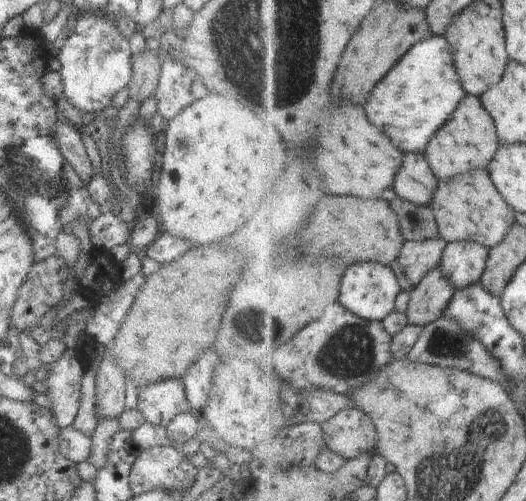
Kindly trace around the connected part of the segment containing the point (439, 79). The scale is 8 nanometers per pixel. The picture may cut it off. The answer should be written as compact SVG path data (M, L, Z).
M432 35L418 43L414 52L410 52L410 56L406 56L406 60L401 60L400 64L396 64L392 72L374 87L371 96L372 99L364 106L370 120L378 128L381 128L393 140L393 143L405 153L424 153L441 128L449 123L450 119L453 119L456 108L466 98L466 90L462 88L458 70L454 66L454 55L449 40L442 35Z

